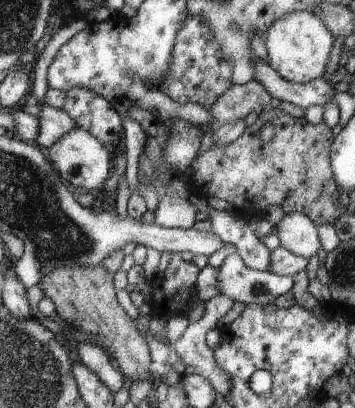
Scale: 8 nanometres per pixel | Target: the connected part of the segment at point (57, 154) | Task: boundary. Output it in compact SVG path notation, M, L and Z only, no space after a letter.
M75 128L61 136L53 146L48 149L47 156L54 162L55 168L59 170L59 175L68 184L75 187L77 191L95 190L101 192L103 182L109 178L109 154L105 150L102 142L85 129Z

